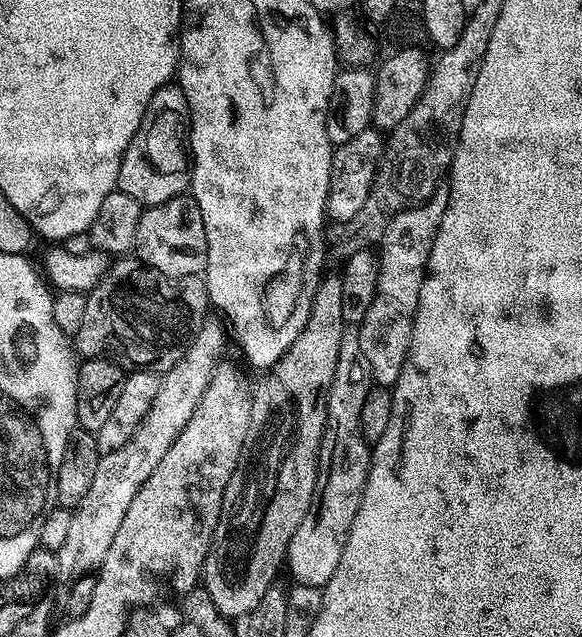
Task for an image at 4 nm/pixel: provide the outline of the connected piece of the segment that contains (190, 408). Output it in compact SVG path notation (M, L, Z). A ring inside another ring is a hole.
M210 318L201 320L190 340L190 346L182 354L182 360L161 376L156 397L136 433L132 433L130 440L120 445L120 449L105 452L101 456L102 460L96 463L92 485L77 507L73 508L68 537L56 553L57 578L59 575L65 581L73 581L81 575L97 572L98 566L104 561L104 553L108 553L112 540L120 530L120 524L124 522L128 505L132 505L132 497L140 493L140 485L148 481L152 469L160 465L164 453L168 453L184 425L188 425L192 413L196 413L196 405L200 405L200 397L204 397L204 389L208 389L214 368L223 358L226 339L228 343L227 328L222 328L216 320Z

